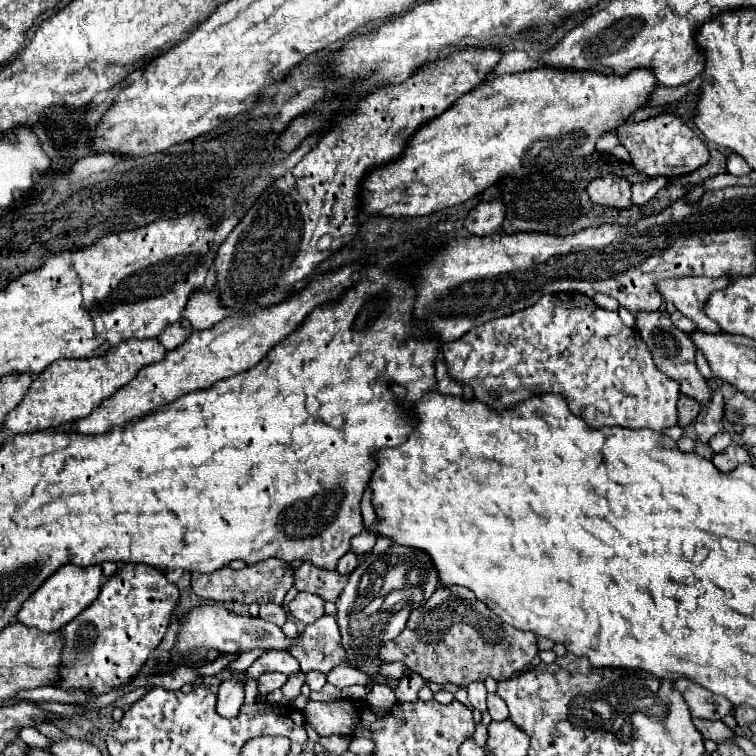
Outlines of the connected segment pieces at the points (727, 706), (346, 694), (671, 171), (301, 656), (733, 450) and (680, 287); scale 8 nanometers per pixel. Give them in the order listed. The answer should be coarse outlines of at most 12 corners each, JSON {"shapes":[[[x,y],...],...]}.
{"shapes":[[[677,679],[693,717],[723,719],[733,709],[713,695],[689,679]],[[365,685],[341,689],[343,699],[365,699]],[[675,113],[617,129],[633,167],[689,175],[707,145]],[[323,615],[289,651],[301,671],[327,675],[343,663],[337,621]],[[731,443],[713,455],[719,471],[733,471],[737,465],[753,463],[749,453]],[[731,277],[661,279],[655,289],[701,331],[719,333],[703,313]]]}

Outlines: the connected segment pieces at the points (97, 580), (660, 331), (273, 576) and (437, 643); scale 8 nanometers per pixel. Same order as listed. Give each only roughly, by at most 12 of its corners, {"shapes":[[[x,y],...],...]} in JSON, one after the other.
{"shapes":[[[99,565],[59,567],[17,619],[59,631],[99,595]],[[661,311],[639,313],[637,331],[657,369],[701,407],[711,387],[695,347]],[[277,557],[191,579],[203,599],[281,605],[295,569]],[[439,585],[379,651],[427,683],[507,681],[537,637]]]}

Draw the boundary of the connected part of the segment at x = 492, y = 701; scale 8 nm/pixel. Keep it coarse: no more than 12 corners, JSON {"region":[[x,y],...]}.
{"region":[[487,695],[487,711],[493,721],[507,719],[507,705],[497,697]]}

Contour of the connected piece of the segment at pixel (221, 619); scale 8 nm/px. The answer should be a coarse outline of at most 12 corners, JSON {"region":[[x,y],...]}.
{"region":[[221,605],[191,609],[177,647],[247,653],[289,651],[275,623]]}

